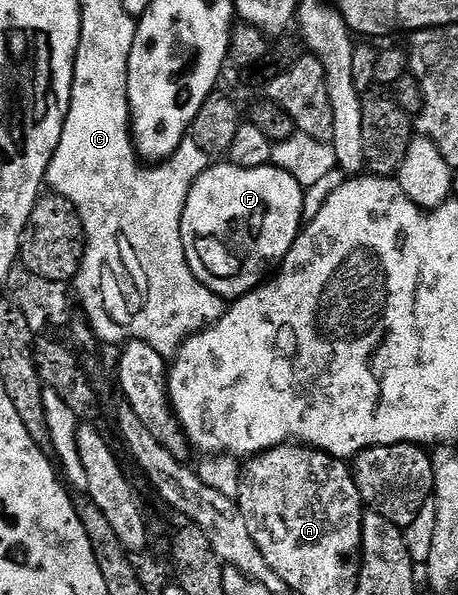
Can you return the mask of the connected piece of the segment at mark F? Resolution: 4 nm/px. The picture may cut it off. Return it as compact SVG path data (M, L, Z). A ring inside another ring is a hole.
M229 161L222 162L219 167L208 168L203 175L201 172L190 184L182 214L182 240L186 260L194 276L219 300L233 301L259 286L267 278L266 270L281 263L288 249L292 249L298 232L304 226L302 206L306 196L296 177L284 168L267 165L244 169Z

